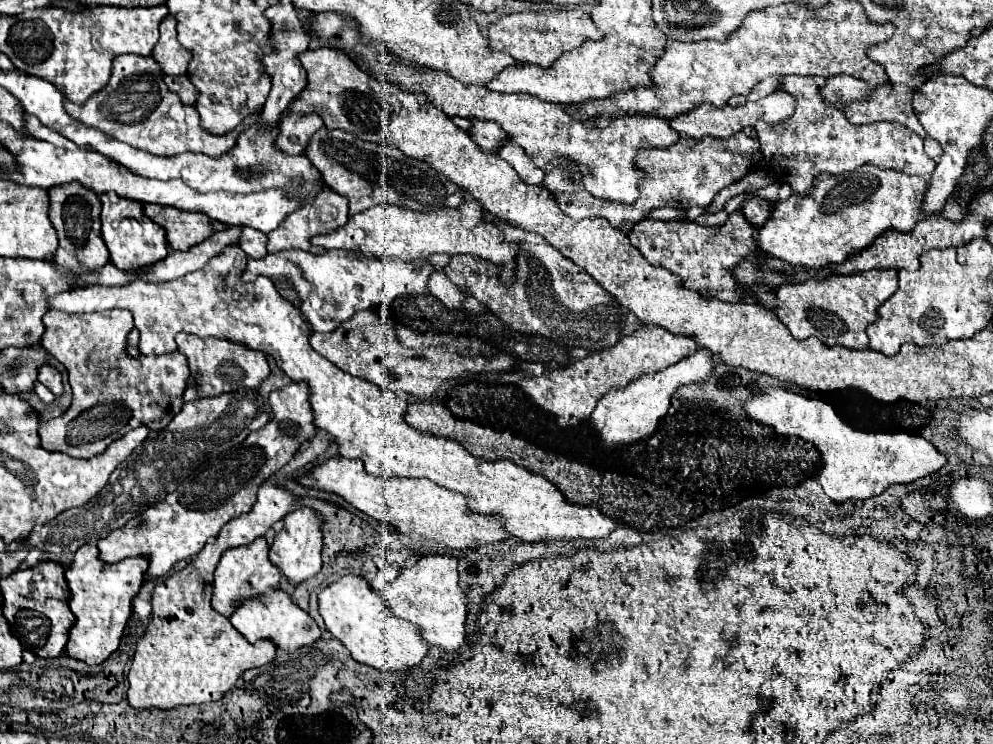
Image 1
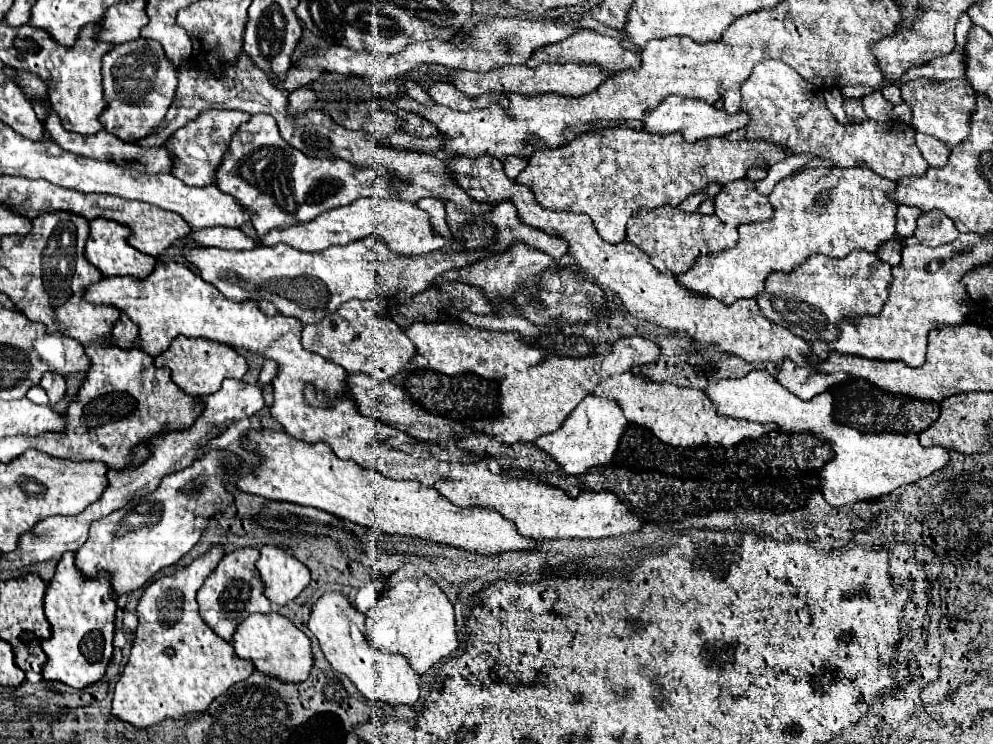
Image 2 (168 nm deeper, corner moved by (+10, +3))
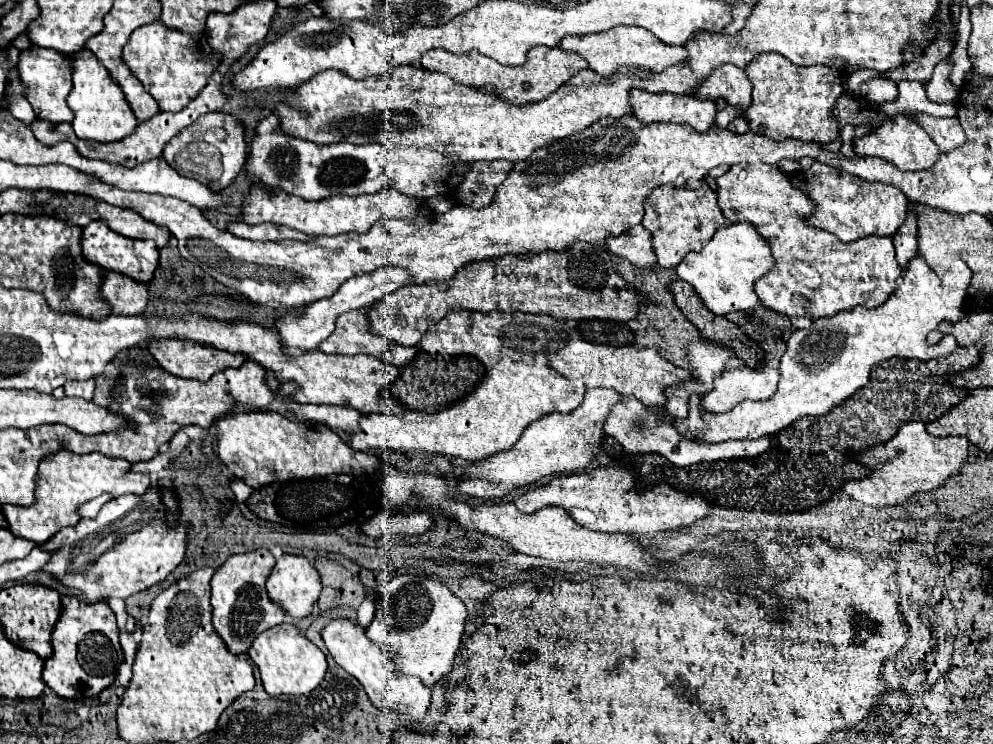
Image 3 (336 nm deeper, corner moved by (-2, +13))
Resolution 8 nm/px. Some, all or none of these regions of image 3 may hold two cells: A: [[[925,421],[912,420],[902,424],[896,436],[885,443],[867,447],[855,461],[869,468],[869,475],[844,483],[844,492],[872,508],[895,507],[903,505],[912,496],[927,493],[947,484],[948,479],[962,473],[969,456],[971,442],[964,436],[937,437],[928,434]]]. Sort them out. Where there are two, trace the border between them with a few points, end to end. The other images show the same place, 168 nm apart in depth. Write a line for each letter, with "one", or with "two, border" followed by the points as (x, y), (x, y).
A: one

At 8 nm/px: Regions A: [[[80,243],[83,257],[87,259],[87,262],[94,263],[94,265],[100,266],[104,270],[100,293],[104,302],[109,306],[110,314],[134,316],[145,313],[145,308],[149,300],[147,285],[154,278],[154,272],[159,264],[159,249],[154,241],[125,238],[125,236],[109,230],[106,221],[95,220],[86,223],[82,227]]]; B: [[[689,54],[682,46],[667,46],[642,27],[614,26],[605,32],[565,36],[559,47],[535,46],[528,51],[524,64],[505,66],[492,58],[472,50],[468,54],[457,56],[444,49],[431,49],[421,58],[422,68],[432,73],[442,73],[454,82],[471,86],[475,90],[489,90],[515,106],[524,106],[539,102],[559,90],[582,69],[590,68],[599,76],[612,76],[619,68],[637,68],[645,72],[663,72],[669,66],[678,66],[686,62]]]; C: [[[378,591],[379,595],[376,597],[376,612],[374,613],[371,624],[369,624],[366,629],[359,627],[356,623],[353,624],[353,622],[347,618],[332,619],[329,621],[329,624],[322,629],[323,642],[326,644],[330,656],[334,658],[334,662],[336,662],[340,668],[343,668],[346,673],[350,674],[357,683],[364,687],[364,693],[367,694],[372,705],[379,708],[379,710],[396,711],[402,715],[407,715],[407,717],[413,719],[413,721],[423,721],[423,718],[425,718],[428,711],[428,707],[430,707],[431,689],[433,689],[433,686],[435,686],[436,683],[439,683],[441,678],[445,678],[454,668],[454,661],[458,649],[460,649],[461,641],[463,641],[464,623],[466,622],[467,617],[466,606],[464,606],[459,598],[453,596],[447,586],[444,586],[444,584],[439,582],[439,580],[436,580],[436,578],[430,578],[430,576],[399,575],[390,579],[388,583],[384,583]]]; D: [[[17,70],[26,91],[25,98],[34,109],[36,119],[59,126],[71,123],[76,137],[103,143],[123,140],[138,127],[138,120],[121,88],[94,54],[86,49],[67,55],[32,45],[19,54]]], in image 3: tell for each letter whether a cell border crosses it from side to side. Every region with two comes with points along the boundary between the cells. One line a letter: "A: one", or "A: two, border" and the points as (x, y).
A: two, border (104, 271), (116, 271), (146, 285)
B: two, border (558, 47), (577, 53), (588, 63), (589, 67)
C: two, border (365, 629), (366, 636), (390, 658), (399, 671), (417, 677), (430, 689)
D: two, border (73, 55), (71, 62), (72, 87), (66, 96), (67, 105), (73, 114), (71, 122)

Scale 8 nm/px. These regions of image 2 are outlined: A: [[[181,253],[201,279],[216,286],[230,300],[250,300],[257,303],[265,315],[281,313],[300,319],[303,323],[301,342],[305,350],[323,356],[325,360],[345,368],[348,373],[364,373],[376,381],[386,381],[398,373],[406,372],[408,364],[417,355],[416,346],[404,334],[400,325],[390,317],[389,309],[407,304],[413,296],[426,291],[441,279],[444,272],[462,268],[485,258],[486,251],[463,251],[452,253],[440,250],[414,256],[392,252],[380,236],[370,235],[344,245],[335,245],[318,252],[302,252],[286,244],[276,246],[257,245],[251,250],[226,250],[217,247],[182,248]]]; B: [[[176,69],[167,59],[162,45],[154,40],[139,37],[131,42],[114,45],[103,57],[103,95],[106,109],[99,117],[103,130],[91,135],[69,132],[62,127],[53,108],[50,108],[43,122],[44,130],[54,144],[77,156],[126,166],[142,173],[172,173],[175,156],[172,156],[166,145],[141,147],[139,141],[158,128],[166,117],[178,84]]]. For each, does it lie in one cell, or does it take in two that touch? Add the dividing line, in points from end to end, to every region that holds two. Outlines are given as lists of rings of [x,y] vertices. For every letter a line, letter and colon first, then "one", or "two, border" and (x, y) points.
A: two, border (388, 309), (374, 298), (355, 298), (326, 315), (318, 323), (303, 325)
B: two, border (103, 129), (124, 141), (138, 143)

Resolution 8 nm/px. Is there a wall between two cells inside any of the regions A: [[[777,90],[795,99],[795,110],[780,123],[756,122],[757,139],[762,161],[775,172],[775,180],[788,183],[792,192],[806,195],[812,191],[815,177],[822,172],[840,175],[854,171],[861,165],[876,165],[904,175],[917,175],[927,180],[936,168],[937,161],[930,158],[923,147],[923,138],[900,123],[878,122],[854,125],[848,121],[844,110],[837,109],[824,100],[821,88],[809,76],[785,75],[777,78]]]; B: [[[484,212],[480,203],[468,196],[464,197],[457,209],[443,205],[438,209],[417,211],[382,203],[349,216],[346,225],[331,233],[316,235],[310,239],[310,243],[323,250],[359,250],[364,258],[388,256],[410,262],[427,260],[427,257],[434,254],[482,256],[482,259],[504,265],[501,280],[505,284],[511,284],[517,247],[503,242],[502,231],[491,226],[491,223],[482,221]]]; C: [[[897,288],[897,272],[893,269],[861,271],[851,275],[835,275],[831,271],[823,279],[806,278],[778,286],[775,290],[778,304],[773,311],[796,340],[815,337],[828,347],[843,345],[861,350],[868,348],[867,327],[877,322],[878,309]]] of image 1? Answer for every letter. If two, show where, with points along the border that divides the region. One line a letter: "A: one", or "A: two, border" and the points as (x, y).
A: one
B: one
C: one

